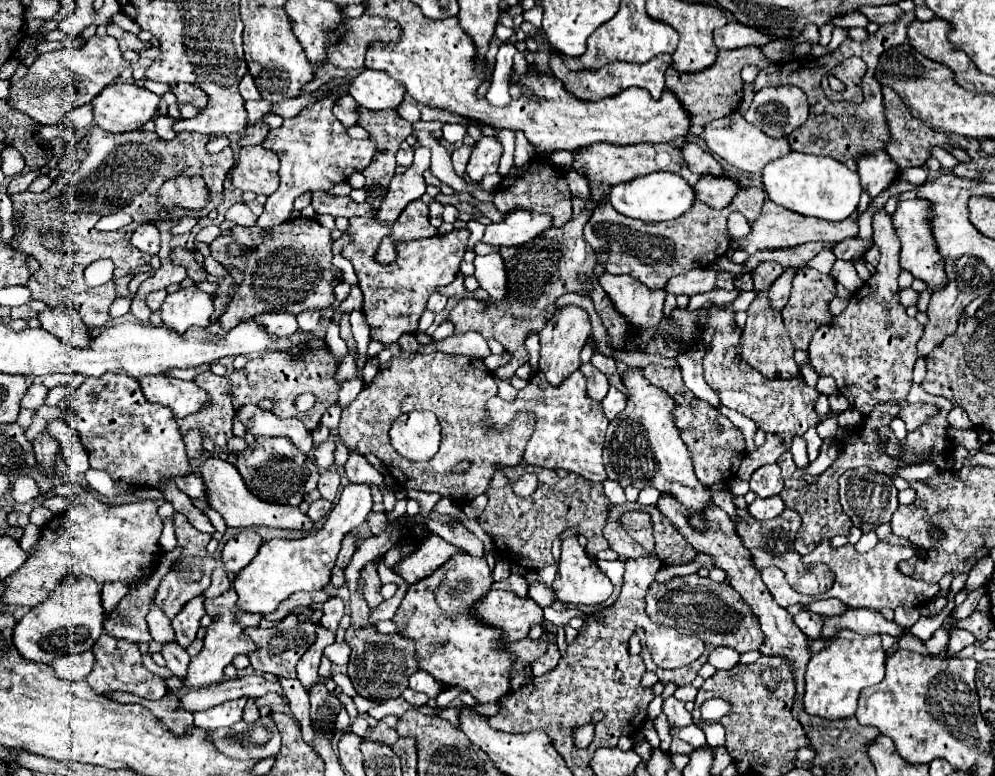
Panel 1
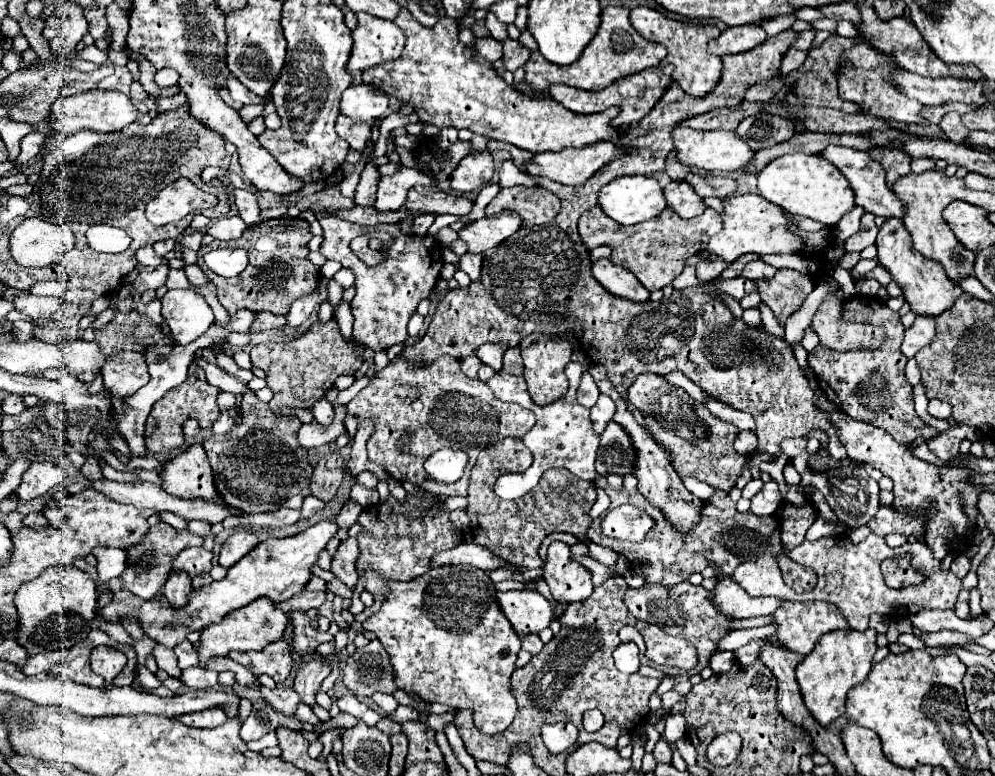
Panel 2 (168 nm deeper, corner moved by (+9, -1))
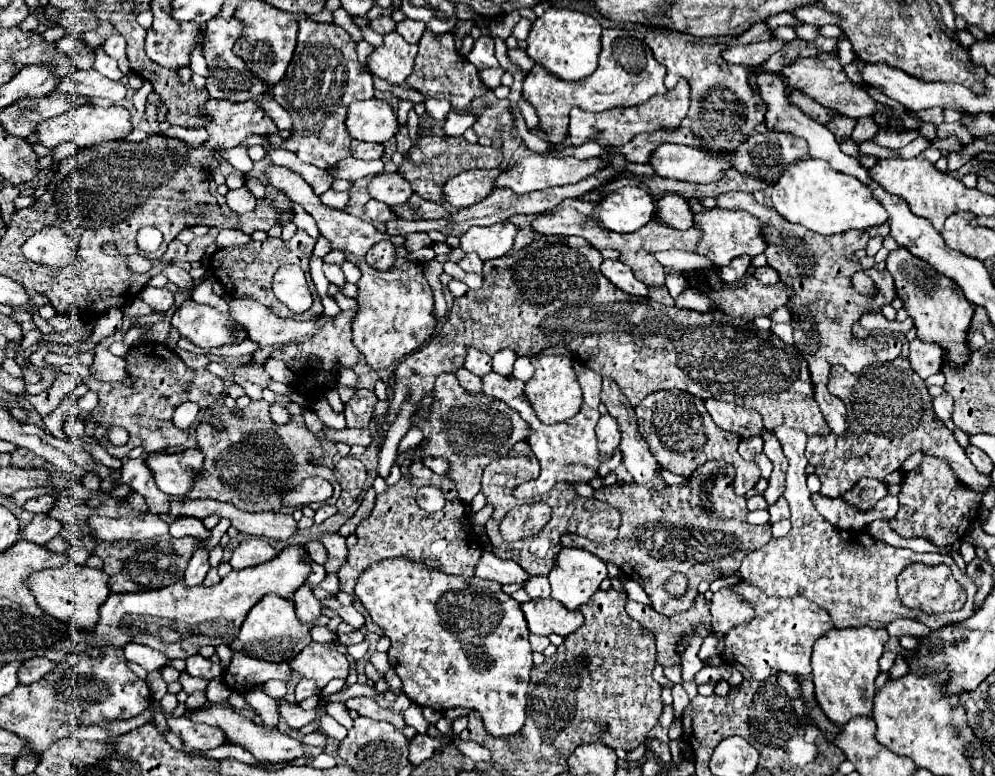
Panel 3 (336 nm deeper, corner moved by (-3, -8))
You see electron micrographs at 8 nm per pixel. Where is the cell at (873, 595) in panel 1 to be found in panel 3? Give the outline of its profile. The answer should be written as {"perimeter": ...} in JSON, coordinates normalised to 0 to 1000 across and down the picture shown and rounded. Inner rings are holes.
{"perimeter":[[[781,549],[775,554],[775,559],[781,564],[781,570],[787,577],[789,590],[793,593],[791,606],[791,629],[789,629],[789,644],[795,652],[795,686],[789,693],[773,696],[767,706],[761,706],[749,716],[745,727],[745,745],[765,758],[771,768],[809,768],[815,776],[829,784],[835,794],[835,802],[839,809],[855,809],[855,807],[875,807],[875,809],[889,809],[895,799],[902,796],[916,796],[926,799],[936,812],[948,809],[958,802],[966,802],[974,794],[978,794],[980,784],[980,765],[982,753],[970,742],[958,719],[948,711],[938,714],[922,714],[912,706],[897,706],[889,698],[879,696],[871,686],[857,686],[857,683],[845,683],[835,678],[817,652],[815,634],[811,629],[811,590],[809,590],[809,570],[811,562],[803,552],[793,549]],[[918,726],[931,728],[952,727],[956,729],[956,737],[960,747],[970,758],[972,776],[966,789],[956,791],[942,791],[942,794],[930,794],[922,786],[910,784],[910,778],[904,773],[902,765],[902,742],[910,735],[910,729]]]}

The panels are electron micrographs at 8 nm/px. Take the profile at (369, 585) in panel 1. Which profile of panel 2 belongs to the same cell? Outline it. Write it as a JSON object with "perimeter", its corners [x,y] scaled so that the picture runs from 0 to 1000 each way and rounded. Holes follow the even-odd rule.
{"perimeter":[[[351,692],[341,702],[341,707],[335,718],[335,726],[333,726],[333,736],[337,738],[337,744],[341,749],[345,749],[353,762],[357,762],[357,754],[359,754],[359,746],[361,746],[359,731],[357,731],[359,718],[361,718],[359,695]]]}

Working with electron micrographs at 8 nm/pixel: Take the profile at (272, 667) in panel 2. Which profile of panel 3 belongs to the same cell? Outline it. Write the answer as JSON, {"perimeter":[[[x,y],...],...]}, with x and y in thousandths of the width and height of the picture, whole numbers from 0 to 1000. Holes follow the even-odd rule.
{"perimeter":[[[242,840],[234,843],[230,861],[224,866],[224,879],[234,892],[244,892],[244,894],[254,889],[252,884],[262,884],[274,874],[288,879],[292,874],[292,858],[290,856],[270,856],[270,853],[246,845]]]}

